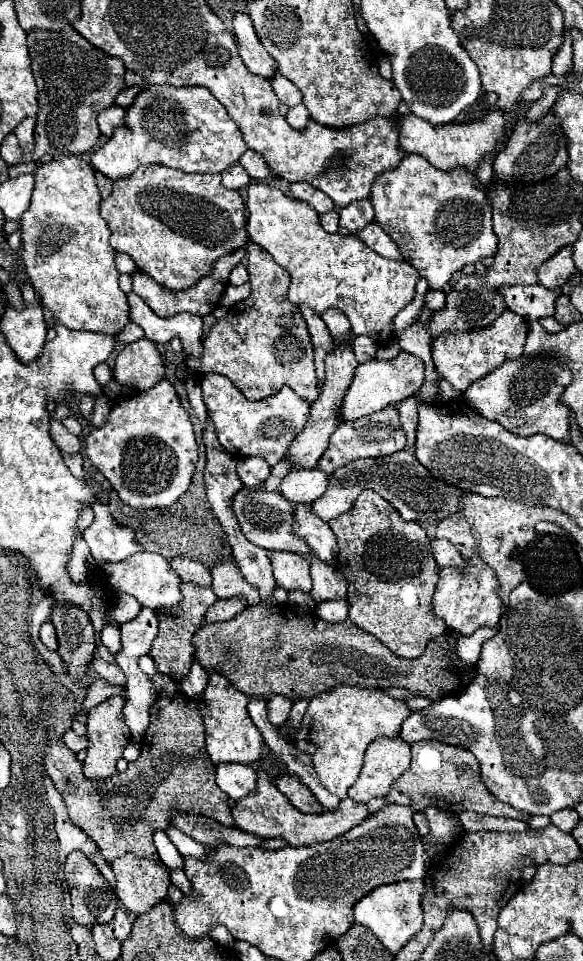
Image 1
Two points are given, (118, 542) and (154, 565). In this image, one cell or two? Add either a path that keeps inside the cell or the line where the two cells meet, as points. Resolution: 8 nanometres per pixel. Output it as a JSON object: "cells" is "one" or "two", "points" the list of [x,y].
{"cells":"two","points":[[100,567],[102,565],[107,564],[121,563],[123,560],[129,559],[129,556],[134,556],[146,551]]}

